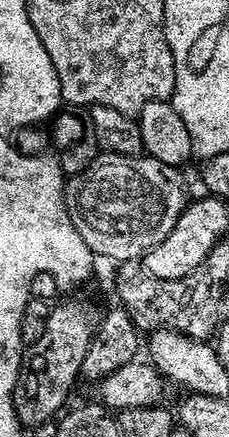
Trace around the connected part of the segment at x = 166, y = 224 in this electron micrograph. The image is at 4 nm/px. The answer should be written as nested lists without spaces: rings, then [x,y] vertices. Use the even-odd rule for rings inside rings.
[[[118,153],[98,155],[94,161],[76,178],[77,186],[67,193],[68,209],[79,235],[87,243],[87,247],[98,258],[110,257],[113,263],[132,261],[144,258],[145,252],[155,247],[175,227],[187,204],[185,189],[181,186],[181,177],[176,168],[164,165],[148,155],[124,157]]]

